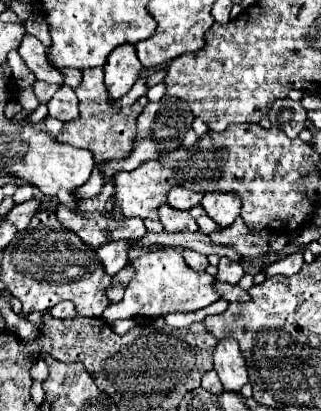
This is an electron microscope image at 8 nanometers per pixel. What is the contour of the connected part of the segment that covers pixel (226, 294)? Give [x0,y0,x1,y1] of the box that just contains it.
[215,282,249,302]

